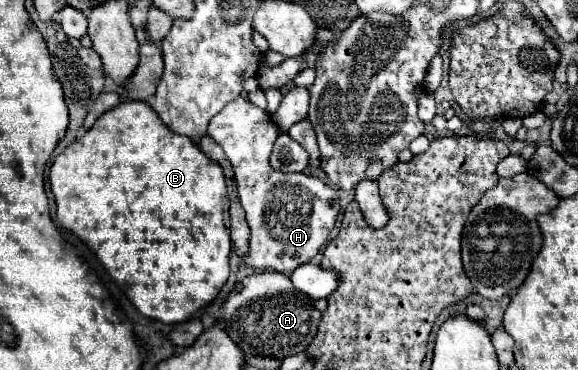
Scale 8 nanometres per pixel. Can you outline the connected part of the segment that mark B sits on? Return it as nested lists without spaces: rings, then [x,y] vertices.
[[[123,101],[115,109],[105,111],[79,141],[71,143],[61,155],[55,157],[49,171],[49,183],[57,201],[57,223],[63,229],[67,229],[71,235],[81,239],[93,251],[95,259],[103,265],[103,269],[117,283],[117,287],[125,291],[125,295],[141,315],[157,319],[161,323],[187,321],[195,311],[211,303],[221,291],[221,287],[225,285],[229,277],[231,237],[229,237],[229,195],[227,195],[223,169],[217,161],[211,161],[189,137],[173,133],[169,127],[165,127],[165,123],[157,117],[157,113],[153,113],[153,109],[147,103]]]

